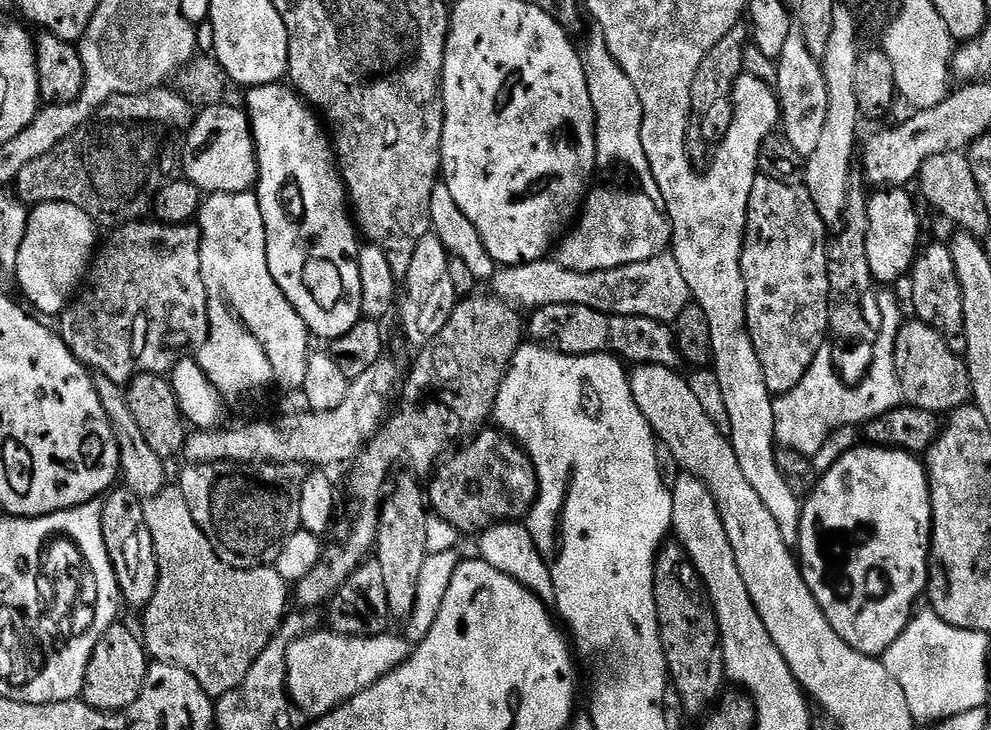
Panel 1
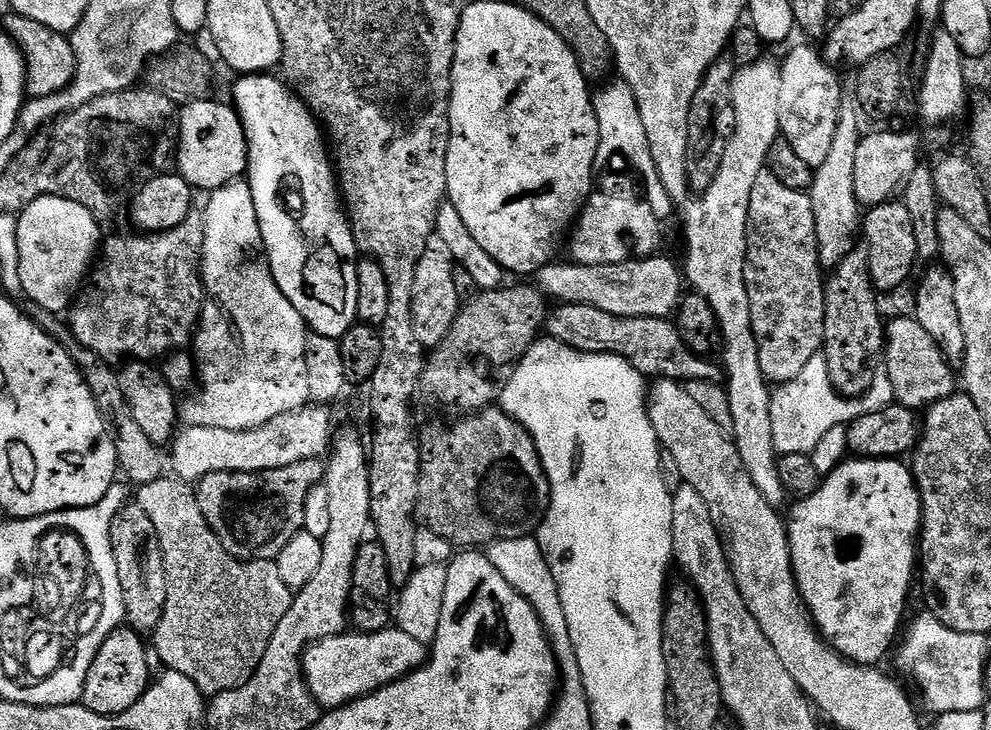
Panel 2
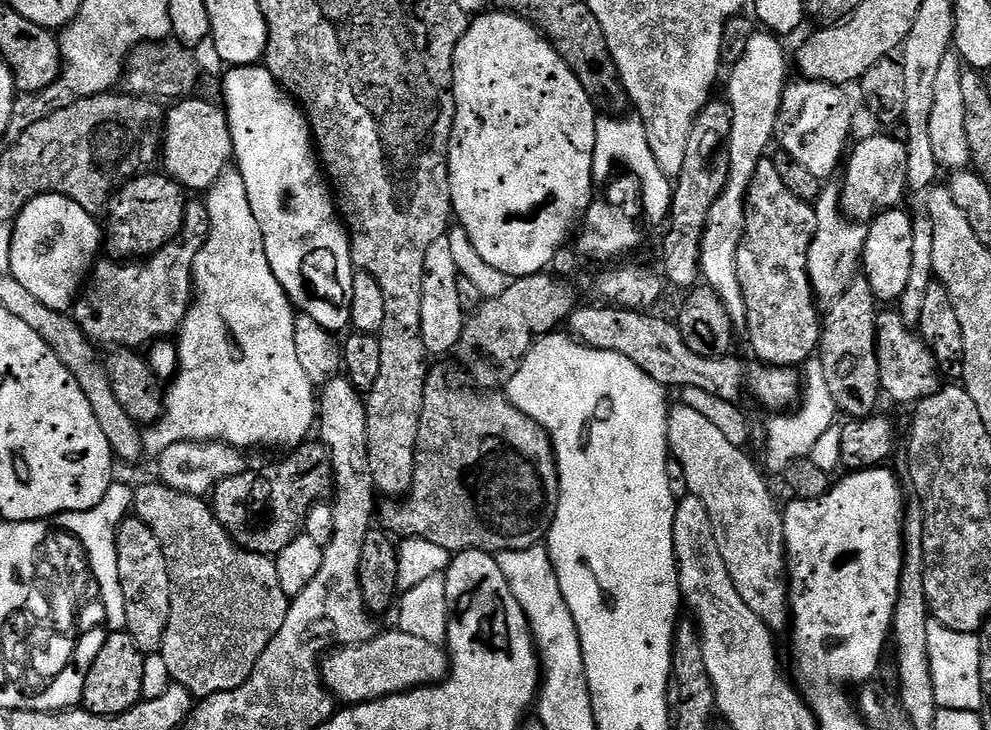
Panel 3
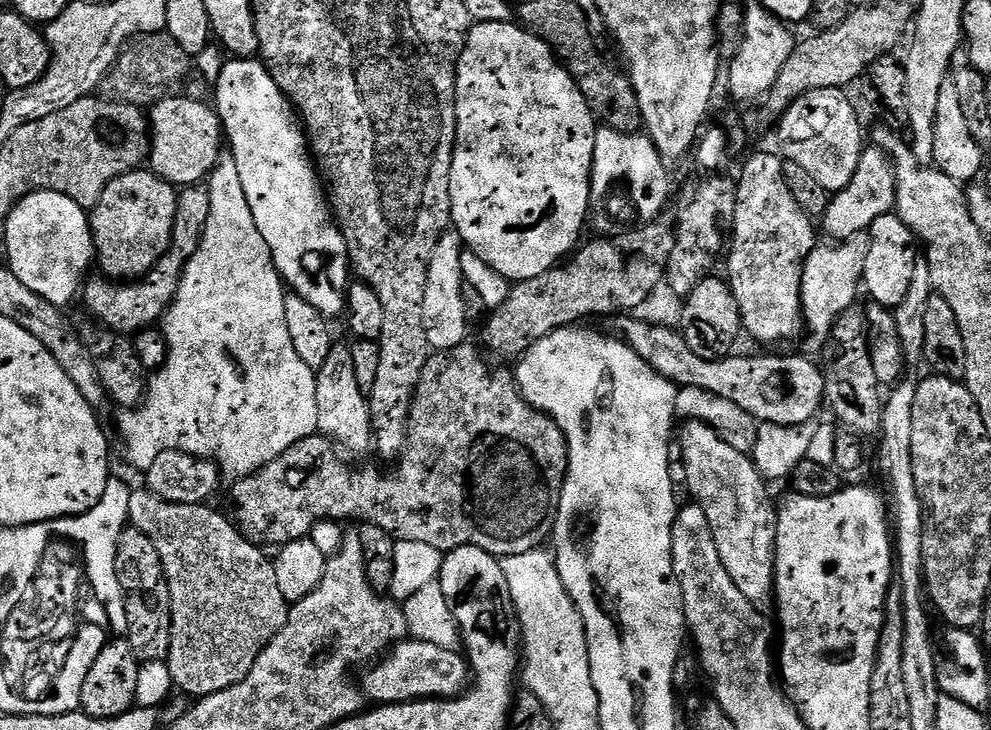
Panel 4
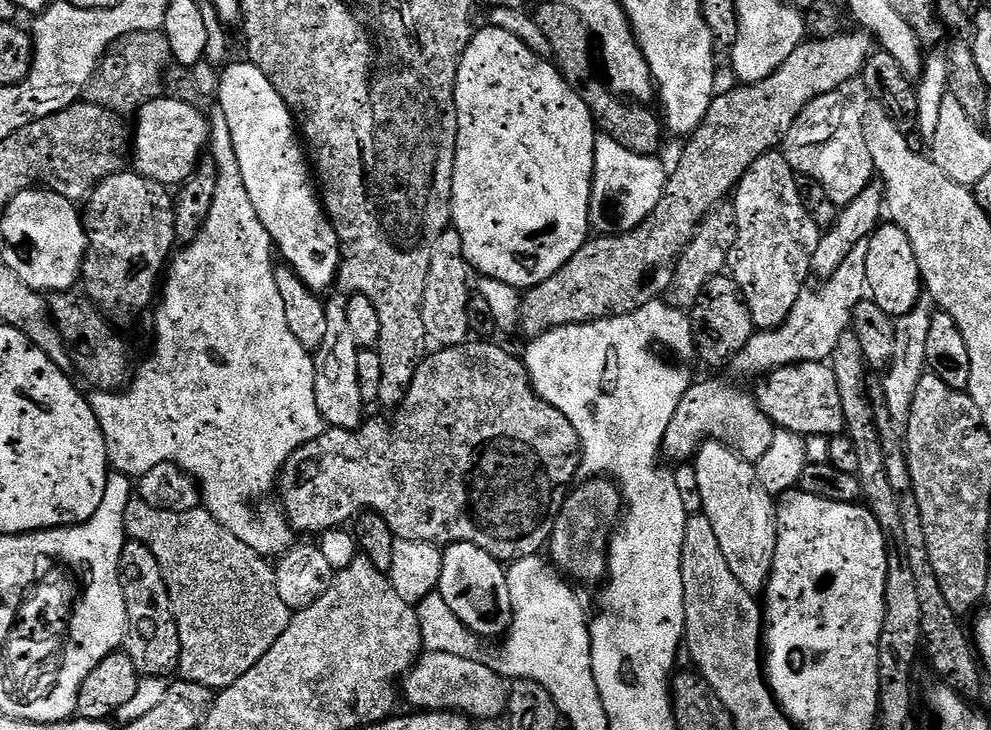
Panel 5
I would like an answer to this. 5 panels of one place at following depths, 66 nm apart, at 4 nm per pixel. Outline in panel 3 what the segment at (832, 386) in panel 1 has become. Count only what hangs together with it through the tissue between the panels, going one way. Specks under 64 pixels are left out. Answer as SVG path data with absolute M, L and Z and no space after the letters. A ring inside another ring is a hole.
M812 357L802 368L803 388L800 403L795 410L771 417L766 426L766 446L764 448L763 467L767 473L781 475L791 462L807 459L815 443L832 428L838 420L836 403L830 398L830 390L823 373L822 362L819 357ZM837 419L837 420L836 420Z

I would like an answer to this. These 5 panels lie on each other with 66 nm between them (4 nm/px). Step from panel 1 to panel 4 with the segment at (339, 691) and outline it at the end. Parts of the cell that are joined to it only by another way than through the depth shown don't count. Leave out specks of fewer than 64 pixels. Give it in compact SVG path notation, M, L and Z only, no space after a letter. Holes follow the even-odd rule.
M405 638L367 669L362 691L377 705L407 704L413 700L451 700L470 684L470 665L459 651L442 650L430 642Z

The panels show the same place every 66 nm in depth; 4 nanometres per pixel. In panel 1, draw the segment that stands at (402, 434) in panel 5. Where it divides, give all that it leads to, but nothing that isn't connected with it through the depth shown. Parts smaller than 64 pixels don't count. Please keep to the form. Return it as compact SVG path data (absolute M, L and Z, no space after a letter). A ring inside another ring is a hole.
M496 426L485 427L460 447L435 469L434 475L427 481L429 484L426 484L426 499L431 511L456 528L460 534L481 534L492 525L523 521L536 504L538 491L536 470L532 466L532 459L525 454L523 448L511 436L502 434L501 429ZM223 460L184 466L178 486L186 494L194 522L198 522L226 566L266 568L275 565L284 540L301 531L302 482L306 482L308 474L309 469L303 464L235 465Z

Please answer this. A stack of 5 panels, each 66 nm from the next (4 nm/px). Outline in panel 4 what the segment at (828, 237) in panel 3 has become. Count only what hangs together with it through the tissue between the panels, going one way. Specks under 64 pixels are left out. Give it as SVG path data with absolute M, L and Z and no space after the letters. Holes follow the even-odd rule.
M868 232L854 234L854 238L839 242L817 243L808 261L804 263L800 310L808 332L809 353L819 353L828 340L834 322L845 310L857 303L856 295L861 295L866 270L866 254L870 254L871 235Z

